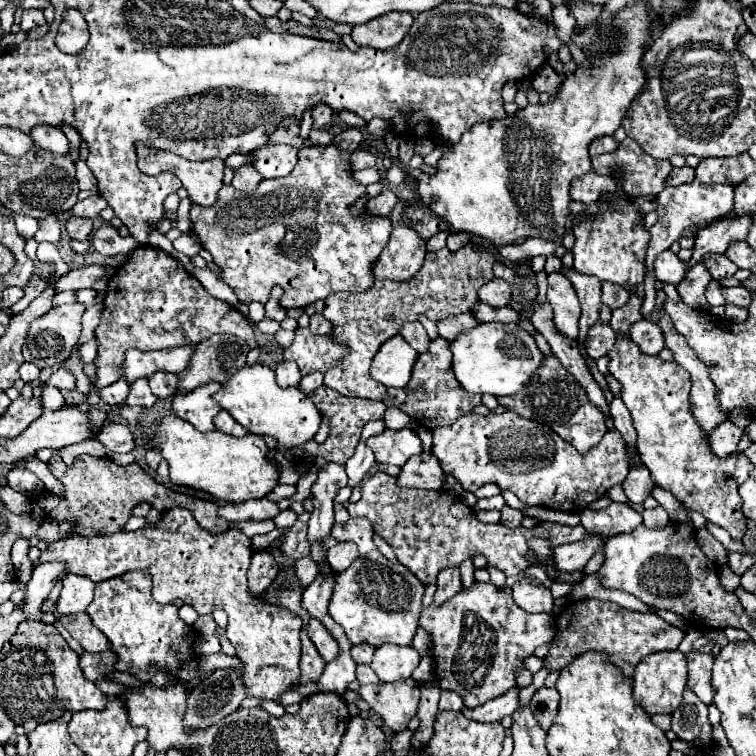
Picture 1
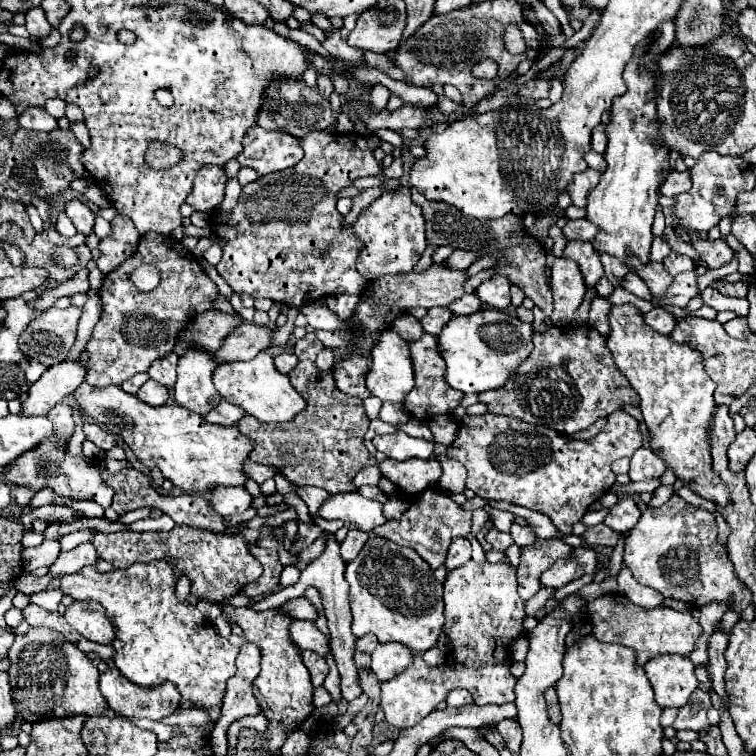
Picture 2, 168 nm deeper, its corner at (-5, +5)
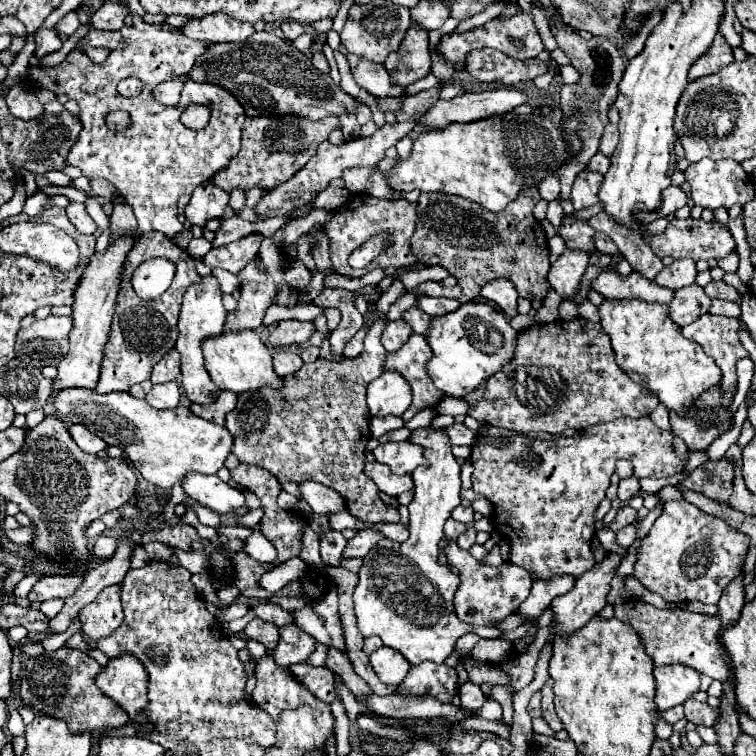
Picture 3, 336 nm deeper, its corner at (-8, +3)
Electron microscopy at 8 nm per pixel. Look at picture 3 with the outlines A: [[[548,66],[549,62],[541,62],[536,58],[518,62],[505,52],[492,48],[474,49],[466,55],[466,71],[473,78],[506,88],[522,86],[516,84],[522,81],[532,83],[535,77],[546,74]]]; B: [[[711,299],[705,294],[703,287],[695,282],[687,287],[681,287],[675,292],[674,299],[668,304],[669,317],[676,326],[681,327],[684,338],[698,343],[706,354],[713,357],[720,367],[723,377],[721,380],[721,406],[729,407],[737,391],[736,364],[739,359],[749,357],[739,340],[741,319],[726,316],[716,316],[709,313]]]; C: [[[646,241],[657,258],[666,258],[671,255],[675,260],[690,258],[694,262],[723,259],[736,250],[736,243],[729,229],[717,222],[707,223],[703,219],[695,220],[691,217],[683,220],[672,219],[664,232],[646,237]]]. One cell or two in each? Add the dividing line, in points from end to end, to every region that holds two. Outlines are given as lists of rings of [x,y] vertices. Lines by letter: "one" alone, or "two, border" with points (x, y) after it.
A: one
B: two, border (708, 312), (700, 314), (692, 322), (685, 324), (681, 328)
C: one

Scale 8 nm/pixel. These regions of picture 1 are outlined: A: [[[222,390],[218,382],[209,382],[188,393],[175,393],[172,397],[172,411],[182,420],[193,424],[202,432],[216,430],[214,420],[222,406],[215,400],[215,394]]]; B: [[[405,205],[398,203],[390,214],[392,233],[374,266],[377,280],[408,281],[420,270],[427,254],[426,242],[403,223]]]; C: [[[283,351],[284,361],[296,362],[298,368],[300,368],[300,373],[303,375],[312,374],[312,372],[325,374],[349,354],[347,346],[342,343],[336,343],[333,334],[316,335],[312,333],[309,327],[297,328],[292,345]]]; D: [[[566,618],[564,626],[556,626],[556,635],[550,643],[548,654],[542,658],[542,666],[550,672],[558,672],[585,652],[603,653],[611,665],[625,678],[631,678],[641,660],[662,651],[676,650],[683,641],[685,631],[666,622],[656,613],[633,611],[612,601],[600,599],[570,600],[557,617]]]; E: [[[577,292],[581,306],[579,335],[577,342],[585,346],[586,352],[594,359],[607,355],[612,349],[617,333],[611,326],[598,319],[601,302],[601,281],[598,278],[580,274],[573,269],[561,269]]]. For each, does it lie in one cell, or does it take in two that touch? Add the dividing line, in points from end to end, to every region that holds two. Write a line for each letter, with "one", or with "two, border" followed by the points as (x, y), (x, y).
A: one
B: one
C: one
D: one
E: two, border (598, 320), (588, 330), (584, 342), (585, 345)

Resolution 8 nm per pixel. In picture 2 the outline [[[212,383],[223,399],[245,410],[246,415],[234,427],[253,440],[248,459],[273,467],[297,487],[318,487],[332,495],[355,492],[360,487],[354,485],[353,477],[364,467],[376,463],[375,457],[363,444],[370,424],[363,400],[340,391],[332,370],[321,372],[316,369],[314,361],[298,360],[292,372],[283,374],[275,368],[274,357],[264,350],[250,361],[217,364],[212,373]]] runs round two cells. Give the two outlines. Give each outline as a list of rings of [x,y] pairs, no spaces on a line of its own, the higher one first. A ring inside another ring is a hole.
[[[266,350],[261,351],[250,361],[217,364],[212,373],[212,383],[219,395],[245,410],[245,414],[265,423],[287,422],[305,409],[304,398],[288,378],[288,374],[280,373],[275,368],[274,357]]]
[[[298,360],[288,378],[304,398],[305,409],[294,420],[277,423],[265,423],[244,415],[234,427],[253,440],[248,459],[273,467],[297,487],[318,487],[332,495],[358,491],[360,487],[354,485],[353,477],[364,467],[376,463],[363,444],[370,424],[363,400],[340,391],[332,370],[321,372],[311,360]]]

